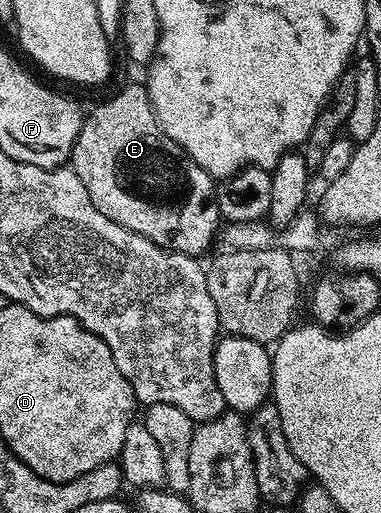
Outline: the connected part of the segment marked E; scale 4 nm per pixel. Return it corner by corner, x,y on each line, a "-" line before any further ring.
144,85
125,86
114,98
99,103
90,114
88,111
84,115
81,131
73,145
71,169
77,173
79,180
83,180
83,188
87,188
91,204
95,204
107,220
115,220
115,224
151,240
164,250
201,256
218,237
223,219
217,207
215,179
199,168
199,164
195,164
195,160
191,160
187,152
175,144
175,140
166,136
157,122

